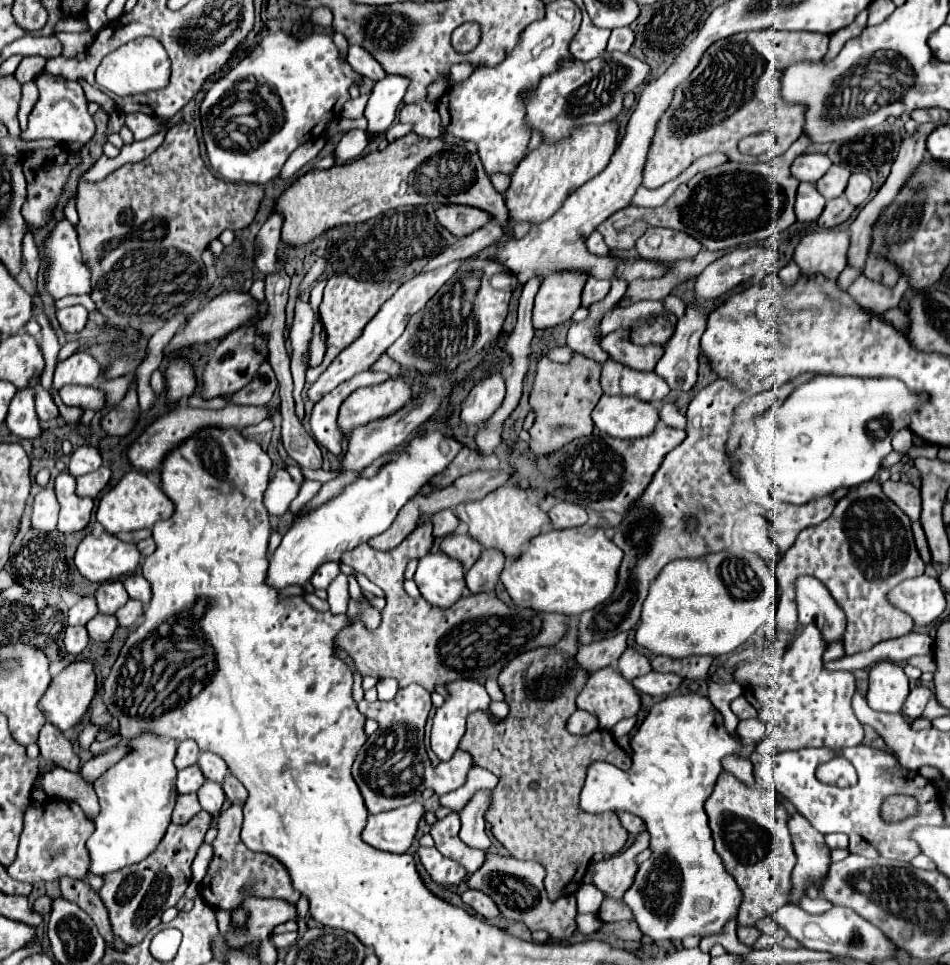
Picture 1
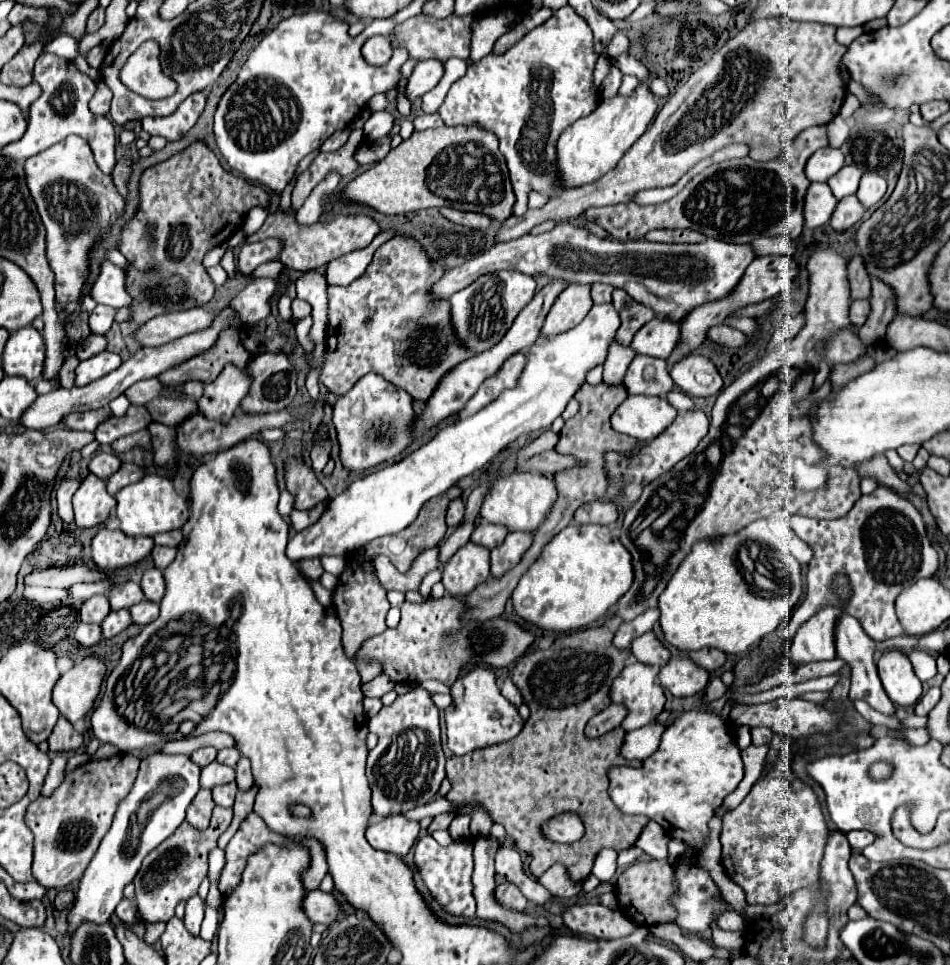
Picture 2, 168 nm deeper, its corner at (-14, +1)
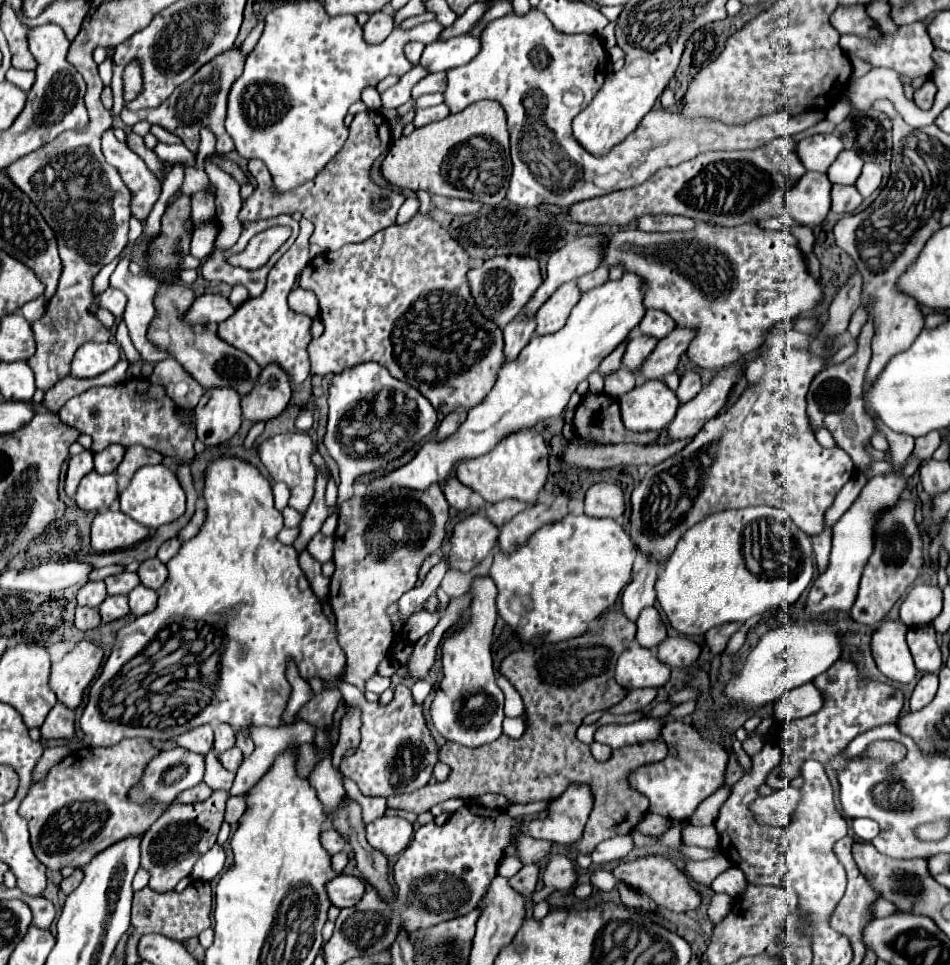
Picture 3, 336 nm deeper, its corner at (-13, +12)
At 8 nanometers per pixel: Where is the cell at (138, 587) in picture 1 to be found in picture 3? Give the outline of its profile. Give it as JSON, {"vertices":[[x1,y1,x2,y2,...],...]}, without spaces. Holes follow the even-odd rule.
{"vertices":[[154,557,154,559,146,559,146,561,140,563,138,575,140,575,142,585,146,585,146,587,150,587,150,589,156,591,156,589,160,589,162,583,166,581,168,569,166,569,166,565,164,565,162,561,158,561,158,559]]}

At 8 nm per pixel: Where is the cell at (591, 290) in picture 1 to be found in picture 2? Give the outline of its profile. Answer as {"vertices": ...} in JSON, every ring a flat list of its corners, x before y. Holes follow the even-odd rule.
{"vertices":[[601,282,591,284,591,298,593,298,595,304,611,302,611,292,613,292,613,290,615,290,615,288,613,288,611,284,601,284]]}

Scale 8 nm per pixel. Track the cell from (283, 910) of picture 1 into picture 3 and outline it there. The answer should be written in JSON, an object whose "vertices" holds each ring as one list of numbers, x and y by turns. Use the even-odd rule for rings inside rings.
{"vertices":[[338,875,334,881,328,885,328,893,332,899,332,905,336,907,352,907,356,905,366,891,366,883,354,875]]}

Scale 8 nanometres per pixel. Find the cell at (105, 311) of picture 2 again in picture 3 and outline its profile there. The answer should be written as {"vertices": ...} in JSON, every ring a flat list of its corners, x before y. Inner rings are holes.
{"vertices":[[108,287,102,295,100,295,100,305,102,307,106,307,110,313,114,313,114,317,116,319,120,319,122,317,122,313,124,313,124,307,126,307,126,295,122,293,122,291,118,291,118,289,114,289,114,287]]}

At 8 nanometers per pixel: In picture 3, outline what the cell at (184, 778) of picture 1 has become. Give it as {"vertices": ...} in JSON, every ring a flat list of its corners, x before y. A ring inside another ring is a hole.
{"vertices":[[234,747,234,749,226,751,226,753,220,753,220,755,218,755,218,759,222,761,222,765,224,765,228,771,236,773,236,771,238,771,238,767,240,767,240,763,244,761,244,755,242,755,242,751,240,751,238,747]]}

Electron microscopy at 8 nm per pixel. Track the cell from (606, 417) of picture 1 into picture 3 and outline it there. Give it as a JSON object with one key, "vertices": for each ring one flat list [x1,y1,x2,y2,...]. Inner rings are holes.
{"vertices":[[652,379,618,397,620,415,630,431,662,431,678,411,678,399,664,381]]}

